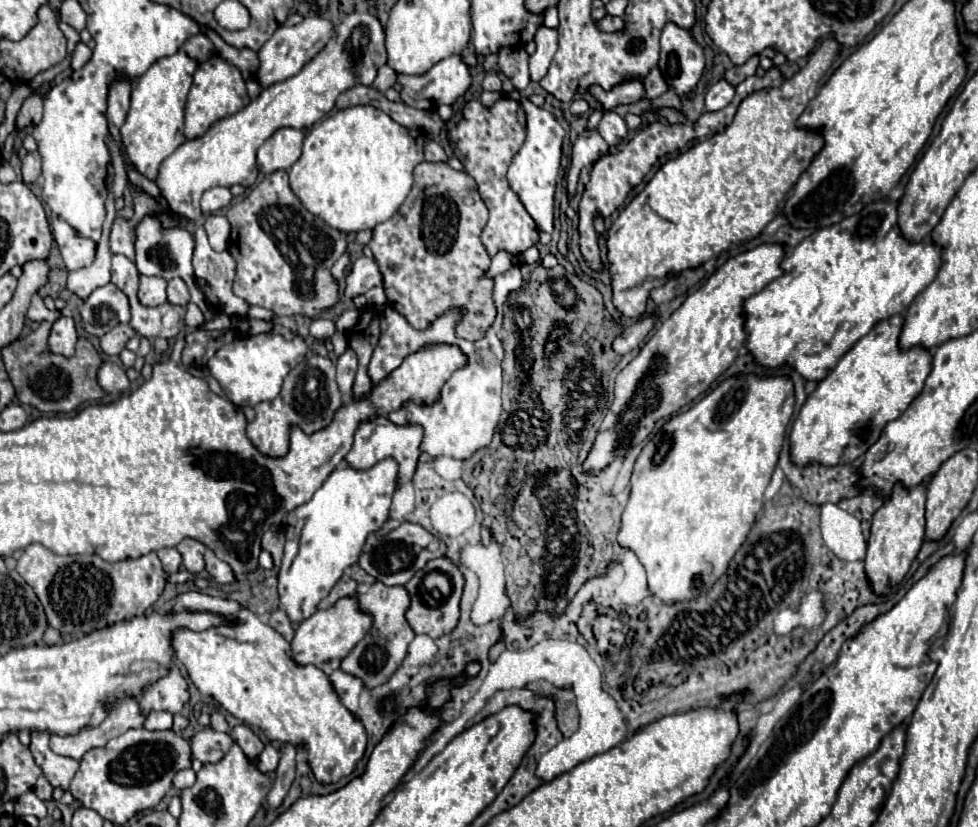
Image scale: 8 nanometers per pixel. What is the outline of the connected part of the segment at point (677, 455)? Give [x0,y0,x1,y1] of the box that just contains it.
[618,376,794,602]

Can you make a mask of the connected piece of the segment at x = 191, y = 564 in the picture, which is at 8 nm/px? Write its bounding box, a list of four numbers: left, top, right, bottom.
[176,538,206,574]

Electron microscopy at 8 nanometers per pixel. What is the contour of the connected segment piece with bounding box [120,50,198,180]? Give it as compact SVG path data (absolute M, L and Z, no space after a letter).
M178 50L172 56L156 60L146 70L146 74L136 80L136 86L132 90L132 104L128 110L128 118L120 130L120 136L126 146L128 160L142 176L150 180L156 180L160 164L182 144L180 130L184 126L184 106L196 68L198 62L190 58L184 50Z

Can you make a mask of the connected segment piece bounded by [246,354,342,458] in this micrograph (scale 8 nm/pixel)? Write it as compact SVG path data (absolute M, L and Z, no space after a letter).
M318 354L308 356L290 374L284 378L282 392L278 398L270 402L260 402L256 410L254 422L248 424L246 434L250 442L258 448L260 454L270 458L284 458L290 448L290 432L298 426L306 434L314 434L332 424L336 410L342 406L342 394L336 384L336 366L330 358L322 358Z

